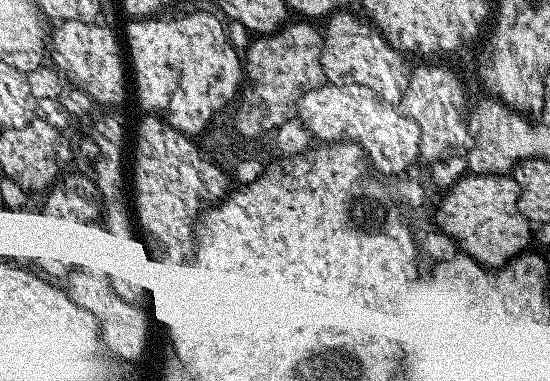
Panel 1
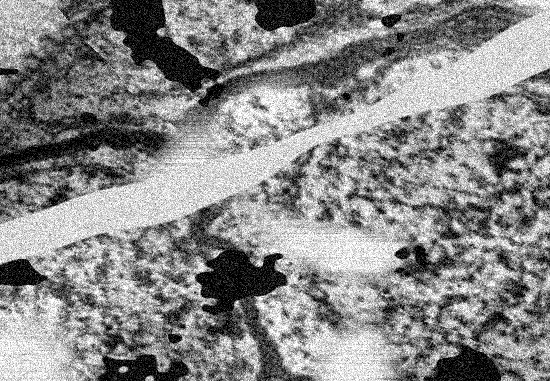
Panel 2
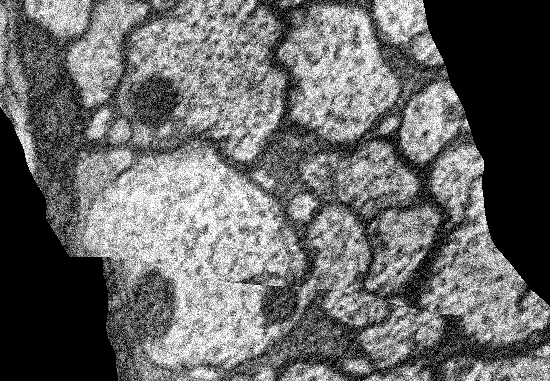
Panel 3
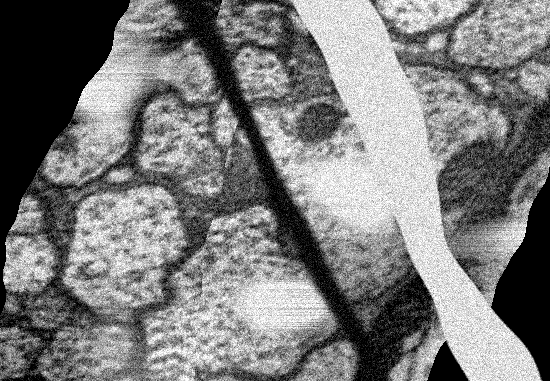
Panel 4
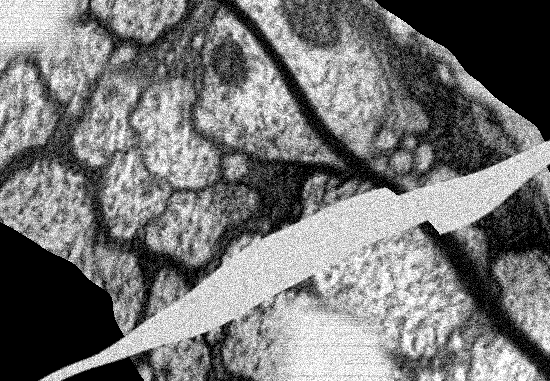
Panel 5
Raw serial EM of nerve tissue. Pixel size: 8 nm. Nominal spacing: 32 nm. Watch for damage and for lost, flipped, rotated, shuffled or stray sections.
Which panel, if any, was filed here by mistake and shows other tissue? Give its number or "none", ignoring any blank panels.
2

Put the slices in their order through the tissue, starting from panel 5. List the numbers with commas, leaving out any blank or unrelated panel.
5, 4, 3, 1

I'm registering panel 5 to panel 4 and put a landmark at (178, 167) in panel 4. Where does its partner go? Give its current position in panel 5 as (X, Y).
(218, 221)

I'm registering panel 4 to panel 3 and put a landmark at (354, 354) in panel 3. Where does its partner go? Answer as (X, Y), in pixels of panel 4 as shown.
(296, 34)

